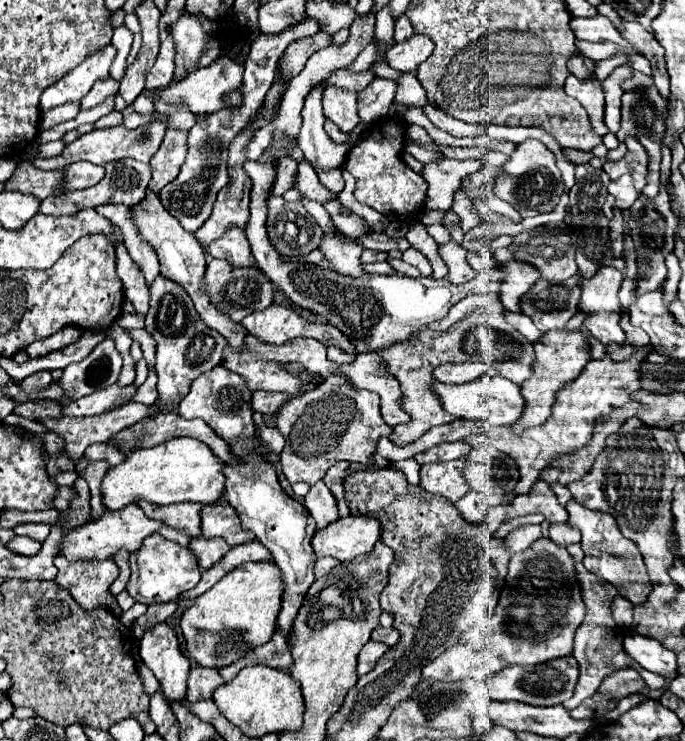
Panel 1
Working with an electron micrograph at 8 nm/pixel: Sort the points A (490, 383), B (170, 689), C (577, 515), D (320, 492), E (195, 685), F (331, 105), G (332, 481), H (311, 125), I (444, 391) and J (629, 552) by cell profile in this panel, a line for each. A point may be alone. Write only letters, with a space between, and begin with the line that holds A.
A I
B
C J
D
E
F
G
H

